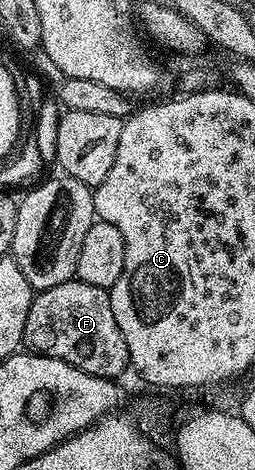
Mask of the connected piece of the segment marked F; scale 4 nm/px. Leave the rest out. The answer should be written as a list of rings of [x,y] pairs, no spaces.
[[[75,276],[68,282],[55,284],[55,288],[34,293],[23,336],[23,346],[28,353],[63,360],[91,376],[117,380],[124,370],[130,369],[127,340],[123,340],[123,332],[119,332],[119,324],[115,324],[109,291],[81,282]]]

